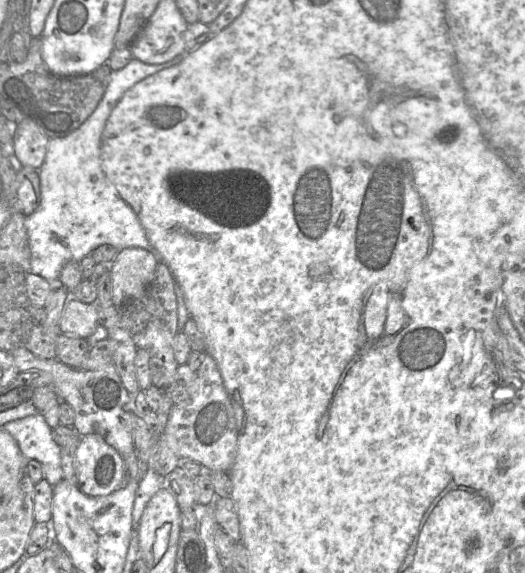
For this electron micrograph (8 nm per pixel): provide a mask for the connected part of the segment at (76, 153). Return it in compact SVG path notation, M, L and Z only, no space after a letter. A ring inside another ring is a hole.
M183 52L162 64L147 64L133 58L124 68L111 72L101 101L79 128L67 136L50 138L45 160L38 169L40 203L32 214L25 217L31 273L60 286L59 275L67 261L80 261L103 244L110 244L119 251L139 247L157 256L158 263L164 261L136 212L120 197L103 172L101 137L111 112L129 89L141 80L179 64L186 54Z

